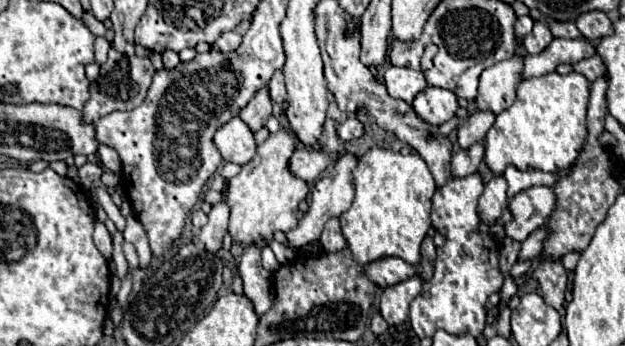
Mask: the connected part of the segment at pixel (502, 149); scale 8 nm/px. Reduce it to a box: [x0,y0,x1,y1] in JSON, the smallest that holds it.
[485,73,589,175]

